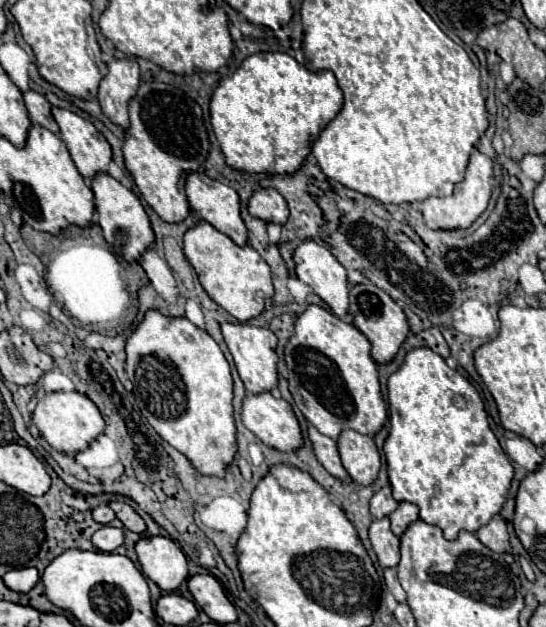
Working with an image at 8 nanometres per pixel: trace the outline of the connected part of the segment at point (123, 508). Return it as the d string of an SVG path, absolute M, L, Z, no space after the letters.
M115 500L115 502L109 502L109 506L113 508L113 512L115 512L117 518L123 522L125 528L129 528L129 530L133 530L133 532L137 532L137 534L141 534L141 532L145 530L143 518L141 518L129 504Z

